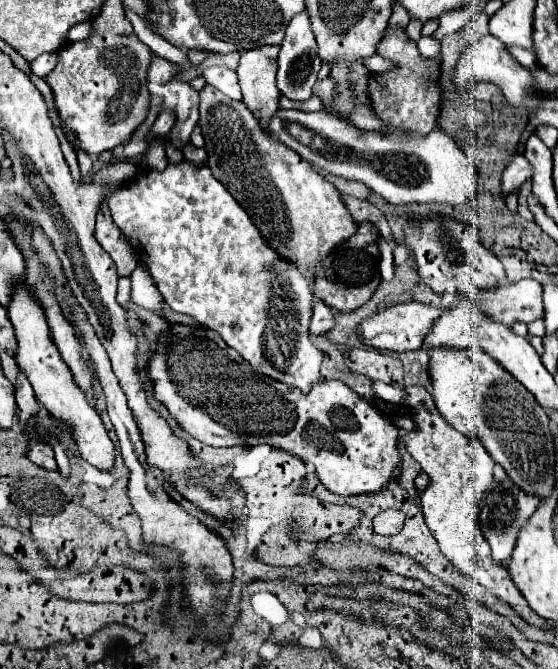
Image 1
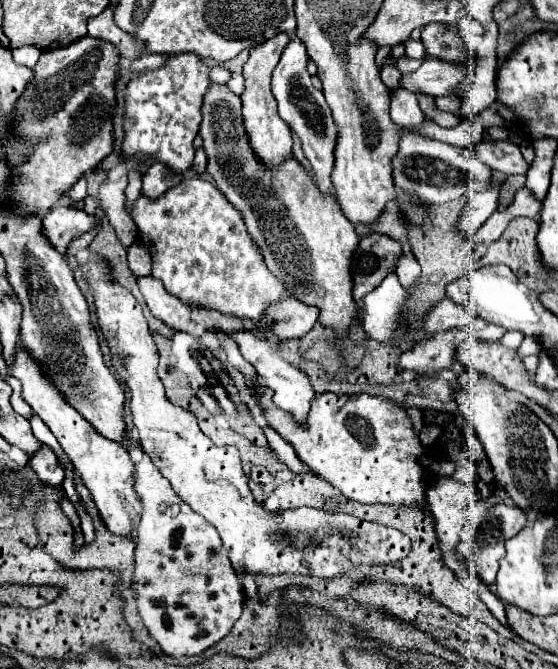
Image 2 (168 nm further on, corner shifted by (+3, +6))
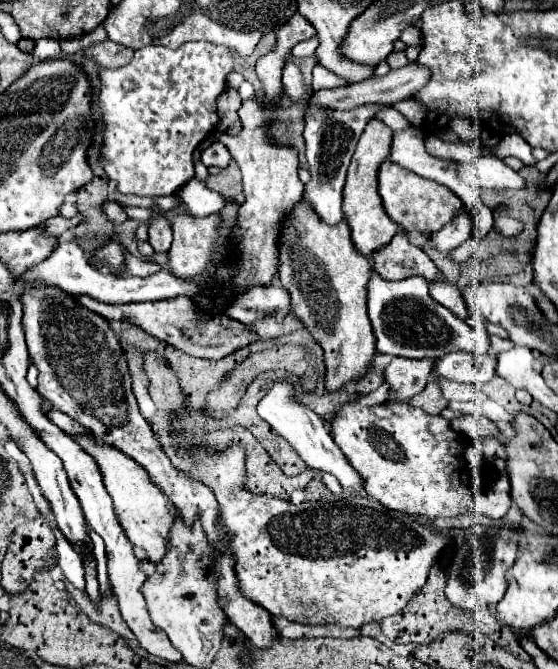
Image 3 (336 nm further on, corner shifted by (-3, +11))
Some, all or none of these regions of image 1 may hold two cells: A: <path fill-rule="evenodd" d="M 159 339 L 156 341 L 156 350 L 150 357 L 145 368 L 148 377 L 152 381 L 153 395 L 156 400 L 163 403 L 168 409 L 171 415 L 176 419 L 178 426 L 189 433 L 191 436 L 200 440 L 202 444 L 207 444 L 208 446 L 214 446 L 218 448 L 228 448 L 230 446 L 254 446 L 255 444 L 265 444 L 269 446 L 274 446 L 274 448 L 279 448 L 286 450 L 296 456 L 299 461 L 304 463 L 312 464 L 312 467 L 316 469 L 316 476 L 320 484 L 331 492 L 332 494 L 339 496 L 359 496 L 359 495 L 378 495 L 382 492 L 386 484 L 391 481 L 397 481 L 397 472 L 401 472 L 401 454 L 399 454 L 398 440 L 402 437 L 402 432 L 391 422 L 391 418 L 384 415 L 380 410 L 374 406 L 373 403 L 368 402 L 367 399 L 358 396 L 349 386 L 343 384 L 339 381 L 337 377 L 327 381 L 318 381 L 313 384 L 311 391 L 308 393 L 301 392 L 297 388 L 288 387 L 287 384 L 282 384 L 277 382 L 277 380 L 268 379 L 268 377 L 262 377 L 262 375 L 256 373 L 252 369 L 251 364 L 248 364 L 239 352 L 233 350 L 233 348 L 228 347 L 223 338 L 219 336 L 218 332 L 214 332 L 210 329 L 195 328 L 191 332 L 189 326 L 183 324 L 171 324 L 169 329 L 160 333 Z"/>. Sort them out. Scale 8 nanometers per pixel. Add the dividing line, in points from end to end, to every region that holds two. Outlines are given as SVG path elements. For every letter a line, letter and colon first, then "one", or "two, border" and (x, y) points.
A: one

